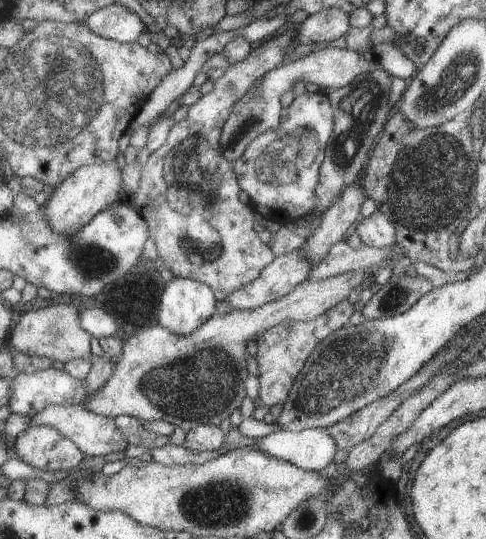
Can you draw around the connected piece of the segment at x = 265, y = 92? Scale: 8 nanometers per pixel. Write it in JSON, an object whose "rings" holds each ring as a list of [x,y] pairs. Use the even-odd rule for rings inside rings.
{"rings":[[[325,47],[299,59],[289,58],[286,64],[267,71],[260,80],[257,79],[255,83],[251,83],[249,89],[229,109],[229,115],[219,133],[222,163],[229,164],[235,161],[250,146],[250,143],[254,142],[255,138],[265,131],[278,127],[282,113],[281,96],[291,91],[295,83],[311,82],[319,88],[327,87],[327,89],[335,90],[350,83],[351,79],[358,78],[359,73],[369,71],[376,66],[378,65],[375,65],[371,59],[359,55],[358,52],[349,51],[346,48]]]}

